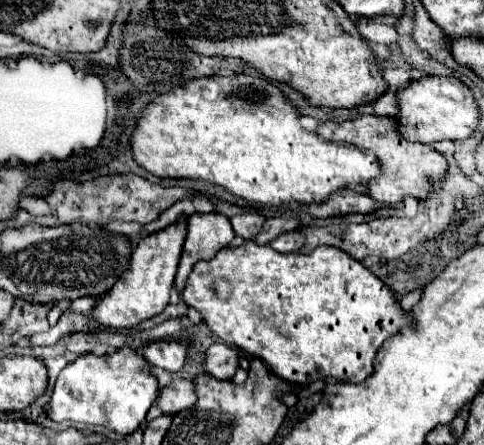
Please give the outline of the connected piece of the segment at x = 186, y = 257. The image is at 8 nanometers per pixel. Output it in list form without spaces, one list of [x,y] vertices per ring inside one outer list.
[[[192,214],[188,216],[188,234],[182,248],[182,258],[178,264],[174,290],[182,292],[192,272],[192,266],[198,260],[210,260],[218,250],[228,246],[234,238],[230,220],[224,214]]]

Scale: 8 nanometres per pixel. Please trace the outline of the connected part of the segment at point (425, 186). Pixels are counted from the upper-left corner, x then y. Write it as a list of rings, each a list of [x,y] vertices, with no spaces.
[[[362,114],[354,120],[346,122],[324,122],[318,130],[318,134],[326,136],[328,140],[336,142],[348,142],[358,148],[366,148],[378,156],[382,162],[382,176],[374,182],[368,182],[368,192],[378,202],[386,204],[402,204],[406,196],[412,196],[416,200],[426,200],[434,192],[432,180],[442,180],[448,174],[448,160],[444,154],[434,150],[432,146],[410,142],[400,134],[400,122],[394,116],[376,116],[376,114]]]

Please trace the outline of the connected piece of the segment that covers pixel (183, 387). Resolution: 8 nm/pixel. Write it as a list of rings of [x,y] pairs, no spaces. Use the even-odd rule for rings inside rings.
[[[174,378],[170,386],[160,388],[156,408],[162,414],[174,416],[174,414],[178,414],[182,410],[188,410],[194,402],[196,402],[196,398],[194,398],[192,382],[184,380],[184,378]]]

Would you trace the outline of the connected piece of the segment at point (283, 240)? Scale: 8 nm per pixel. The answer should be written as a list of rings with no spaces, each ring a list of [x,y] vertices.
[[[284,232],[278,238],[270,242],[270,248],[276,252],[296,252],[304,242],[304,236],[300,232]]]

